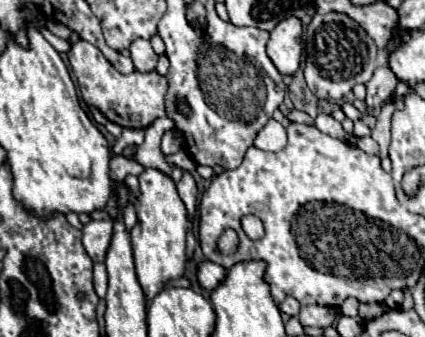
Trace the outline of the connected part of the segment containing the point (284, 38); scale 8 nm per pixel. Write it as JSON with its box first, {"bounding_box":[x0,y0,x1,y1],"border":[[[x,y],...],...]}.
{"bounding_box":[267,16,303,76],"border":[[[295,16],[283,20],[283,24],[277,24],[271,32],[271,38],[267,42],[267,54],[283,76],[293,76],[299,70],[303,50],[301,32],[303,26]]]}

